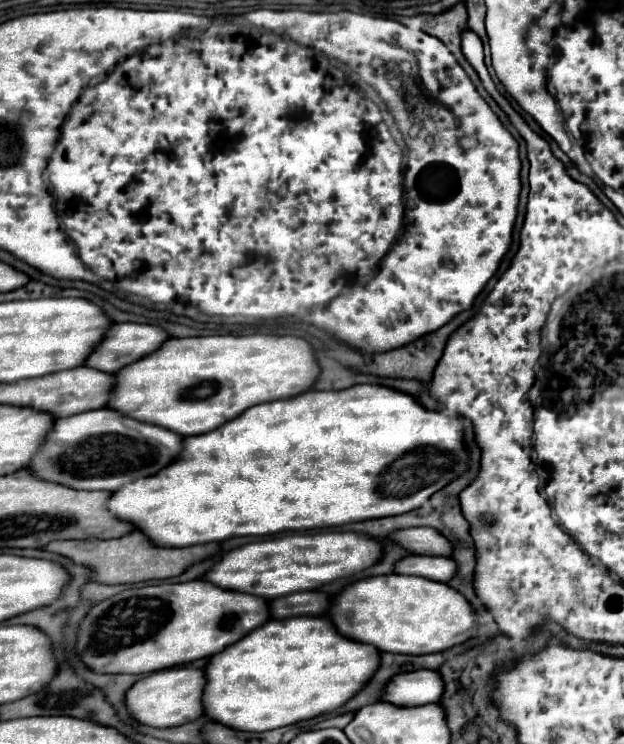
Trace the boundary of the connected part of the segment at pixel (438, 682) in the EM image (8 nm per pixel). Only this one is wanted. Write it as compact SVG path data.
M420 669L410 673L400 673L390 679L386 685L386 693L382 699L394 705L426 705L426 703L438 703L444 693L444 683L438 671Z

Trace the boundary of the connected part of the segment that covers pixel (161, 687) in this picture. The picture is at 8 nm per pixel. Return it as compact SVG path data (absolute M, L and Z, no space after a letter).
M198 667L162 669L136 681L132 689L126 693L126 703L130 713L140 723L146 723L152 727L176 727L204 715L204 703L202 703L204 687L206 687L204 669L198 669Z

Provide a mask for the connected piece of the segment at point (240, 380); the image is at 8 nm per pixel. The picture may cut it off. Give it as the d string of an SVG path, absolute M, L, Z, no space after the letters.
M210 335L210 337L190 337L190 339L168 339L158 351L142 357L140 361L116 371L118 375L118 395L114 395L114 409L124 415L142 419L146 423L158 423L180 435L202 435L210 433L224 423L236 419L248 407L258 403L290 399L306 393L314 387L320 377L320 367L312 345L294 335Z

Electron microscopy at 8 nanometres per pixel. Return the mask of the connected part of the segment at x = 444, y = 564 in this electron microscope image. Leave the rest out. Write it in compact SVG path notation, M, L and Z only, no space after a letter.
M410 555L396 563L396 573L418 575L418 577L426 577L426 579L442 581L442 583L448 583L454 577L456 569L458 569L458 565L450 557Z

